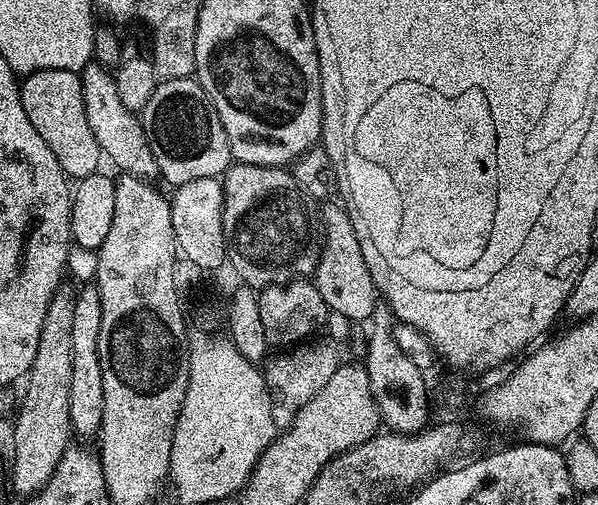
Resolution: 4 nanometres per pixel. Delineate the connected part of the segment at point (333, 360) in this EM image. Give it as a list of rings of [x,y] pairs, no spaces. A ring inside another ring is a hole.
[[[308,340],[299,343],[289,350],[277,353],[276,358],[271,357],[264,366],[265,382],[268,395],[271,396],[271,415],[275,418],[278,430],[285,430],[292,426],[292,422],[306,404],[313,399],[326,386],[334,372],[340,365],[338,359],[339,348],[333,341],[316,342]]]

